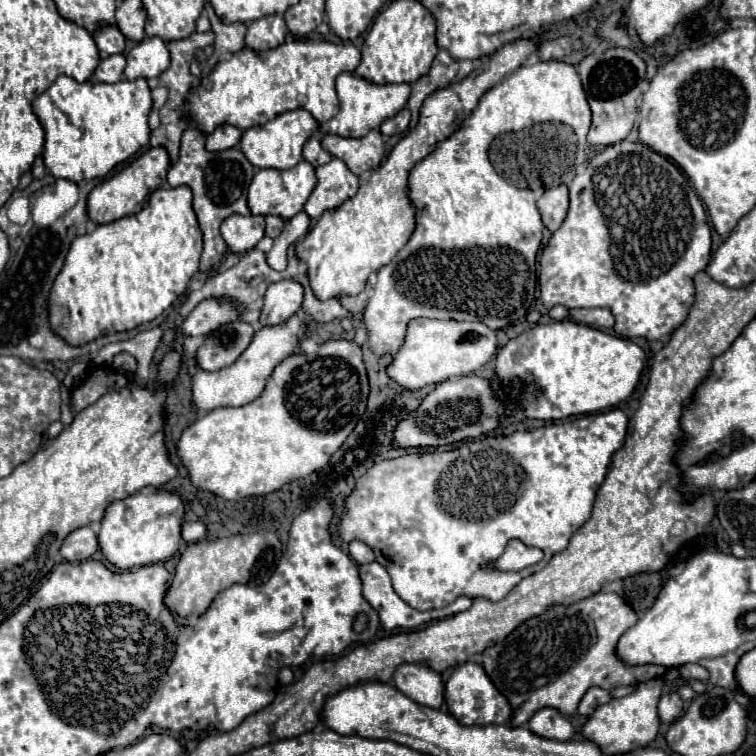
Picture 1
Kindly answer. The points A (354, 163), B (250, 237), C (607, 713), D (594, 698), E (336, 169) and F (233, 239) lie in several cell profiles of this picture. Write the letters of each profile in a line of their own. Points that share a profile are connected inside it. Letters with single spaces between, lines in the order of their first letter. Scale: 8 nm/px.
A
B F
C
D
E

